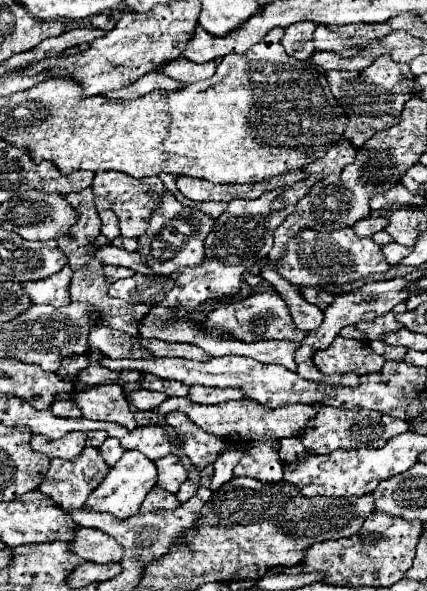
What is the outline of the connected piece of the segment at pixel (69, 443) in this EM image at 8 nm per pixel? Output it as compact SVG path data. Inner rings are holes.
M83 431L67 433L61 439L55 439L55 441L49 441L47 437L41 437L41 435L33 435L31 445L33 445L35 451L41 451L41 453L45 453L51 459L53 457L75 459L83 451L85 439L87 439L87 433L83 433Z

